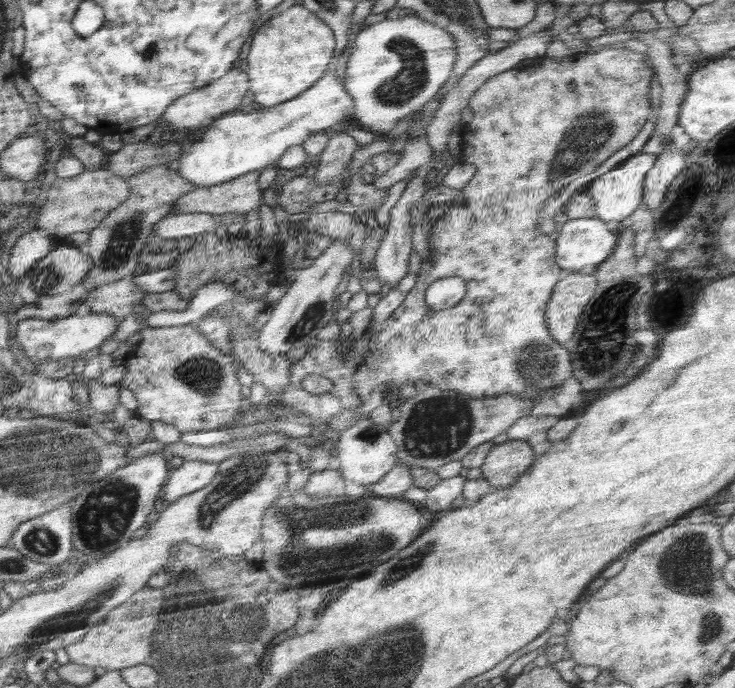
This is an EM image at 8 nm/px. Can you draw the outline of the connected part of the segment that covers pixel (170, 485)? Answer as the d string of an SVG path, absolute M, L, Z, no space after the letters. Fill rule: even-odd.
M185 460L168 476L168 480L164 484L163 499L172 503L186 494L205 488L216 476L216 472L218 472L218 463Z

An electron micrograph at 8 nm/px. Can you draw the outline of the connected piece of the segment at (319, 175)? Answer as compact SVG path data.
M339 132L337 136L331 137L326 149L317 157L317 171L313 176L314 182L324 185L342 178L342 174L350 165L355 150L360 146L356 140Z

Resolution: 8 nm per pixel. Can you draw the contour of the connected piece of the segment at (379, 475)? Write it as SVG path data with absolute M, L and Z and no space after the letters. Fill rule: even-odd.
M371 420L358 422L341 433L337 446L334 447L338 449L336 456L340 460L338 470L344 477L345 491L343 494L351 499L360 498L371 491L372 484L382 480L388 471L398 463L397 446L394 439L386 431L371 432L370 428L374 425Z

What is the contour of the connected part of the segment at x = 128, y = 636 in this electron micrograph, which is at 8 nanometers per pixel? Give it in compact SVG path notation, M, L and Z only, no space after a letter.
M158 614L126 618L126 620L106 618L103 622L92 626L82 640L65 648L69 662L94 668L102 667L107 671L122 671L125 668L149 662L154 630L158 622Z

